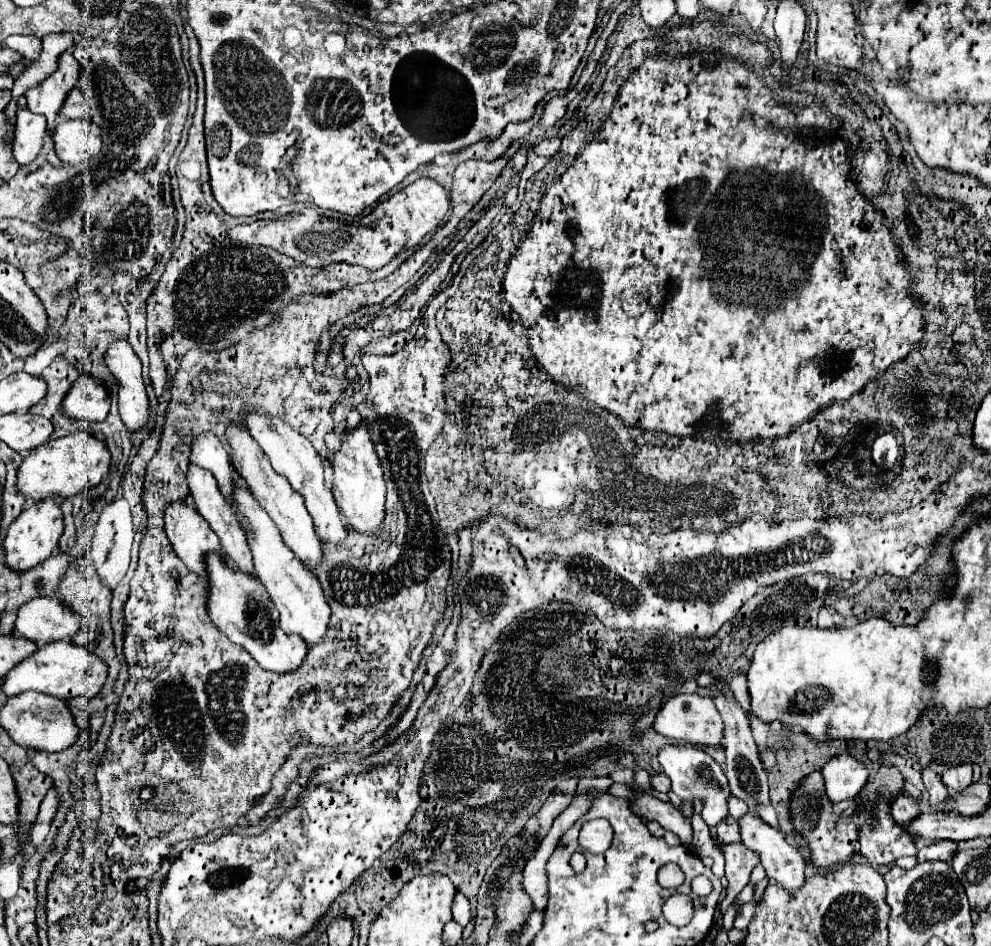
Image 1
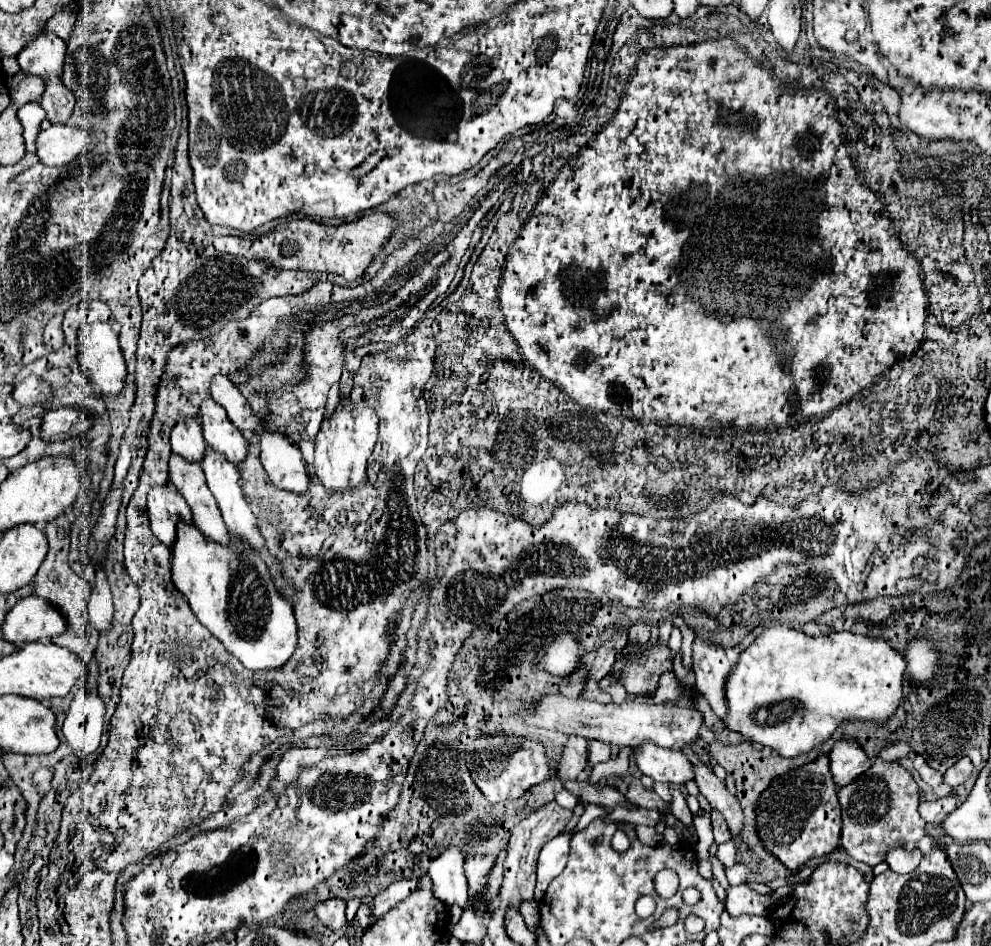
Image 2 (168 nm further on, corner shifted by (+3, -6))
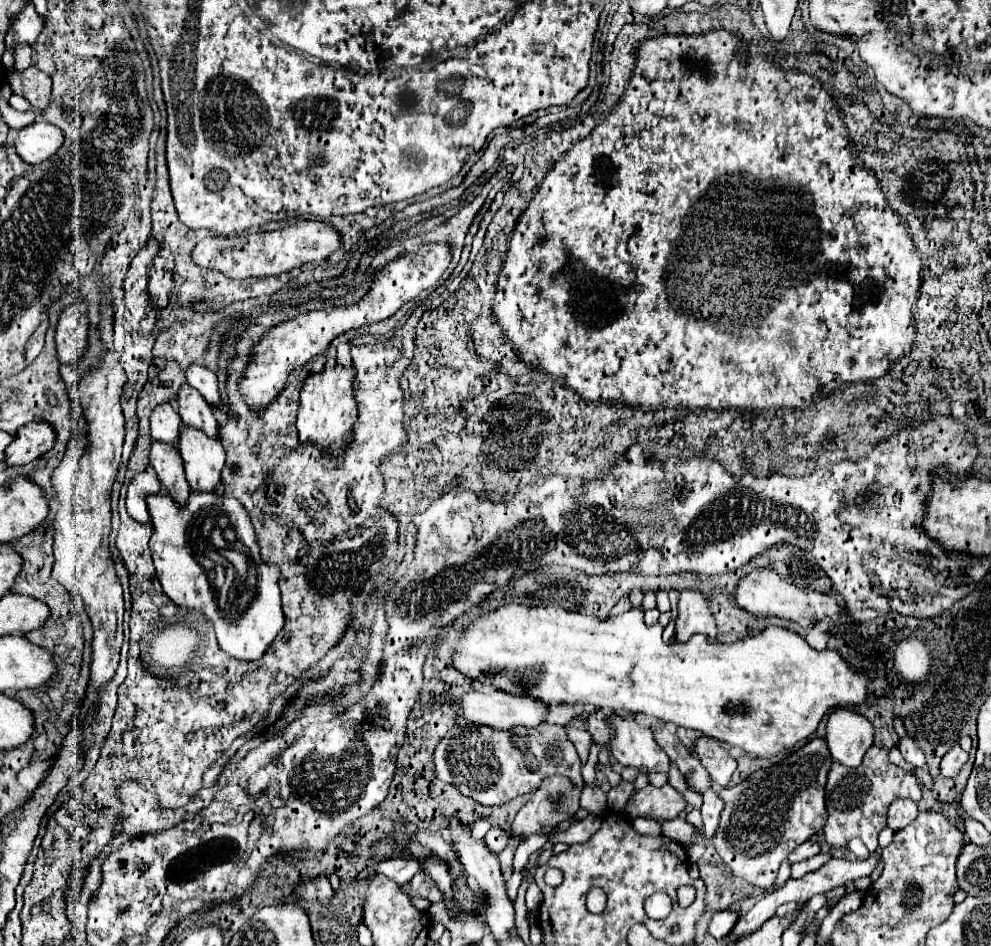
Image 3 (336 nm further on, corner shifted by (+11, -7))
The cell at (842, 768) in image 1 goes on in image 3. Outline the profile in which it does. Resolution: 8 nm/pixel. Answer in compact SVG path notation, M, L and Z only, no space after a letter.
M834 709L828 717L826 741L834 761L858 767L874 743L874 727L864 715L852 709Z

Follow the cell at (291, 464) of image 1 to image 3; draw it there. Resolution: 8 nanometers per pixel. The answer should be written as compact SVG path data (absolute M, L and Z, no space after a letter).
M192 363L188 369L186 369L186 381L188 385L192 385L194 389L198 389L202 393L202 397L210 403L210 405L216 405L218 399L220 399L220 393L218 393L218 379L216 375L206 369L204 365L200 363Z

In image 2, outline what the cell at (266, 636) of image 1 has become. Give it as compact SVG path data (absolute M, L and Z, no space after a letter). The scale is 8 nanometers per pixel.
M178 526L178 542L172 550L172 582L186 596L198 620L236 656L248 670L282 668L298 646L296 620L278 598L266 564L246 546L232 538L230 546L218 546L194 526Z

